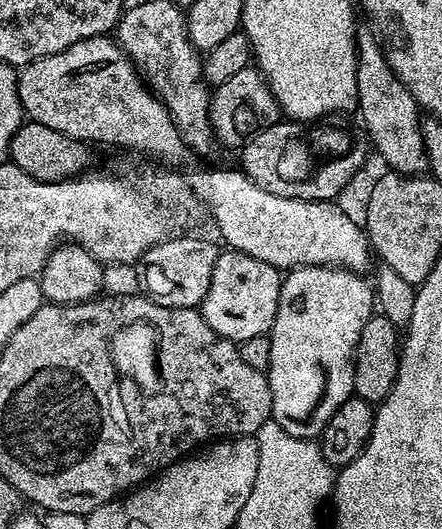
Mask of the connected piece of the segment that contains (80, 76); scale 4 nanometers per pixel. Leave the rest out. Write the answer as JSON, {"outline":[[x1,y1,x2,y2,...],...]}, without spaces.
{"outline":[[111,35,74,42,74,46,66,46,66,50,58,54,50,54,23,65,18,72,18,98,24,107,25,117,31,123,58,130,58,134,66,134,89,145,113,144,116,148,133,148,136,152,145,152,148,155,145,157,164,166,180,166,176,164,184,164,190,157,189,146,172,121,164,101,148,87,140,69]]}

